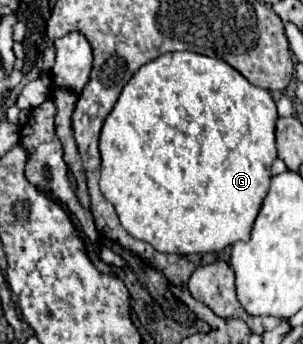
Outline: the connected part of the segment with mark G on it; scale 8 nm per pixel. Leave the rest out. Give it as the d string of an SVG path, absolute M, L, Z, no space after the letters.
M172 52L158 56L156 60L150 60L144 64L124 86L120 92L118 102L114 104L112 112L104 120L102 132L100 132L100 154L102 154L102 178L100 178L100 190L104 198L116 208L116 214L122 222L122 226L138 240L148 242L158 252L164 254L204 254L204 252L222 252L226 246L232 246L236 242L244 242L250 236L252 224L256 220L256 214L260 210L262 198L268 192L268 184L272 178L270 166L276 160L276 102L272 94L264 88L252 86L238 70L234 70L230 64L226 64L220 58L208 58L204 54L196 52Z

